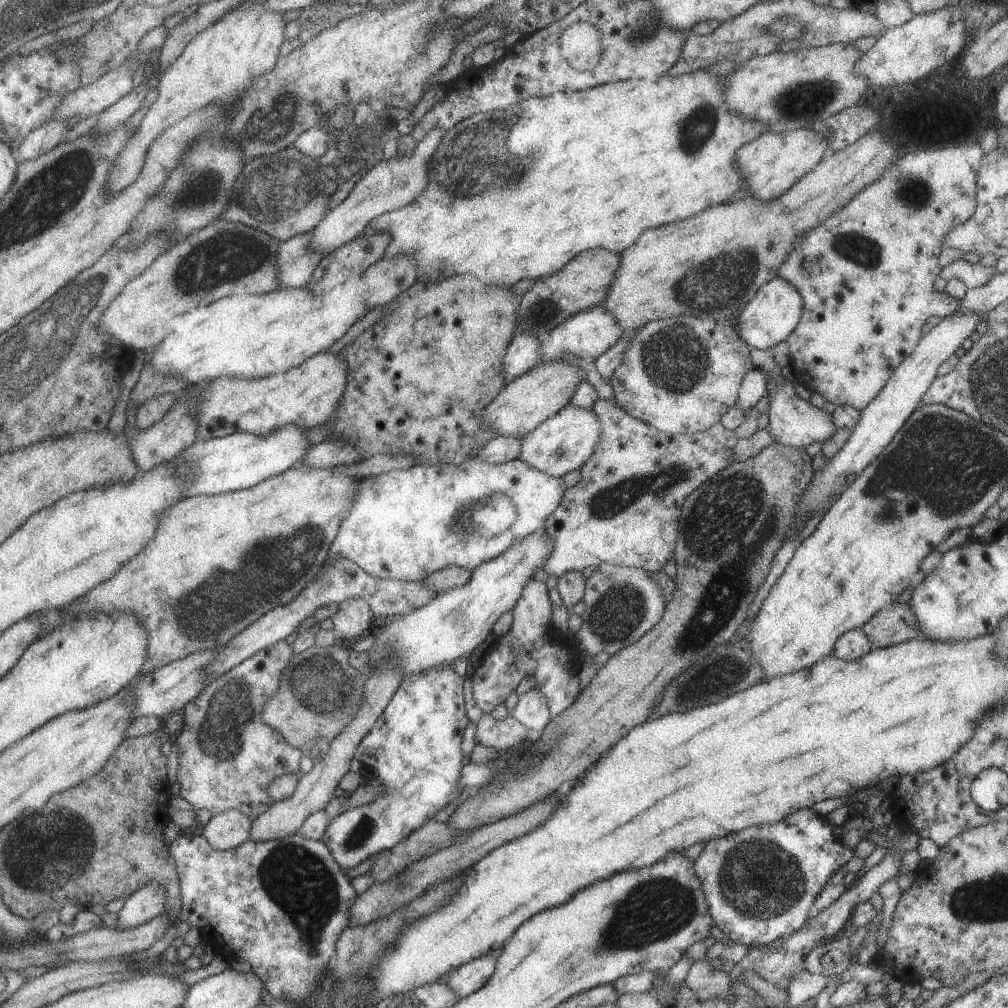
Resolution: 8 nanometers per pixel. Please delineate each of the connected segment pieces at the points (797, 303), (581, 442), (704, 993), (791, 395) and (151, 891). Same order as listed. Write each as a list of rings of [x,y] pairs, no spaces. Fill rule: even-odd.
[[[776,276],[761,286],[755,296],[747,302],[741,312],[733,318],[739,325],[739,336],[751,349],[767,350],[786,341],[801,317],[802,302],[797,290],[791,288],[783,278]]]
[[[567,404],[521,439],[517,459],[525,462],[533,470],[559,478],[571,470],[580,470],[593,454],[597,442],[599,418],[595,412],[592,409],[583,410],[573,404]]]
[[[702,958],[692,962],[683,983],[701,1002],[710,1001],[711,998],[731,996],[731,982],[728,974],[715,970],[709,960]]]
[[[767,379],[767,398],[769,399],[769,424],[767,430],[773,438],[773,442],[781,446],[805,449],[811,443],[823,443],[836,432],[837,428],[833,424],[831,414],[823,409],[818,410],[815,406],[801,400],[793,390],[793,385],[789,381],[773,382]]]
[[[145,884],[143,888],[132,893],[124,900],[123,908],[117,912],[117,930],[129,930],[143,926],[151,918],[163,913],[165,906],[165,892],[159,884]]]

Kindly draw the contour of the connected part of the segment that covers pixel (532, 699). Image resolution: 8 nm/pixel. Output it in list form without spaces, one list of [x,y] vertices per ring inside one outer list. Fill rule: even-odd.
[[[536,687],[518,696],[518,702],[509,715],[525,728],[539,732],[551,718],[546,699]]]

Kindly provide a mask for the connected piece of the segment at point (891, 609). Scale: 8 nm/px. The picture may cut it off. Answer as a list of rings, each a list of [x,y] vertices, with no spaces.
[[[894,602],[884,607],[865,622],[860,630],[871,642],[871,649],[883,649],[905,640],[923,638],[907,603]]]

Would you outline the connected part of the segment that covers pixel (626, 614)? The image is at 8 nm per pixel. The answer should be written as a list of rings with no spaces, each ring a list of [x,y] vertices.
[[[602,563],[594,568],[593,573],[585,582],[581,602],[584,606],[584,612],[580,615],[581,626],[573,639],[579,650],[589,652],[591,656],[598,652],[613,655],[636,642],[663,617],[666,604],[661,588],[653,582],[649,572],[638,567],[621,567],[610,563]]]

